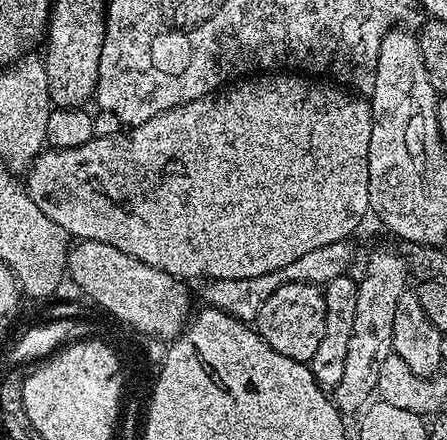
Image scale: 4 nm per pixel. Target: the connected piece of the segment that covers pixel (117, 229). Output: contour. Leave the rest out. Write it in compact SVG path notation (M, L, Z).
M265 71L260 75L262 77L254 76L252 79L238 80L236 83L230 84L224 91L214 91L208 93L206 97L200 97L186 105L163 111L159 115L155 115L155 119L147 119L147 123L126 128L113 137L94 137L93 140L77 145L73 149L53 149L52 151L42 152L28 169L27 176L24 178L24 180L26 179L25 184L23 184L24 188L36 206L45 212L49 219L53 219L55 223L65 228L70 238L82 241L98 241L99 243L107 243L111 247L119 247L119 251L127 251L127 255L135 255L135 259L155 267L159 271L167 271L167 275L182 279L190 279L189 277L197 277L196 279L255 279L255 275L267 275L267 271L279 271L279 267L287 267L287 263L295 263L295 259L303 259L303 255L307 255L307 251L315 251L319 247L327 247L327 243L339 243L352 238L352 233L360 227L365 213L367 217L370 212L367 151L371 147L372 104L364 96L354 95L344 88L326 83L321 79L314 79L309 75L298 75L293 71Z

